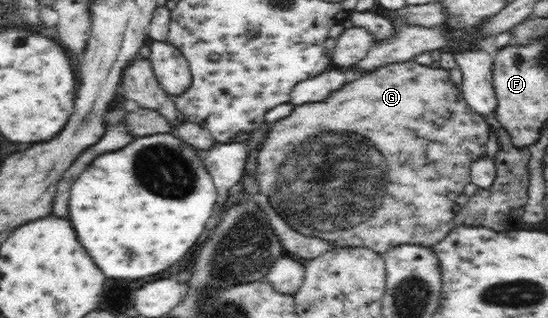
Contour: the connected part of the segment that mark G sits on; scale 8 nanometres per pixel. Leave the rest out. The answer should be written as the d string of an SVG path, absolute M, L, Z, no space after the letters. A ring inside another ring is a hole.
M412 59L384 65L384 67L360 74L356 76L355 80L344 84L338 91L332 92L327 98L324 98L324 101L295 106L291 115L274 122L274 125L269 125L267 131L264 143L256 151L257 165L254 175L258 179L259 192L270 199L270 205L274 207L274 211L292 229L296 229L302 235L334 242L340 248L368 247L382 255L384 252L402 244L424 245L431 248L433 245L441 243L447 237L447 234L452 232L452 227L455 226L456 213L454 213L454 205L456 204L456 197L463 193L464 187L471 182L472 163L480 157L487 156L486 142L488 142L491 129L483 117L476 114L466 104L461 86L456 86L452 82L448 70L421 65ZM304 157L308 157L308 159L310 157L314 157L314 159L320 157L320 163L306 163L306 167L304 167ZM322 179L356 179L356 181L322 181Z

